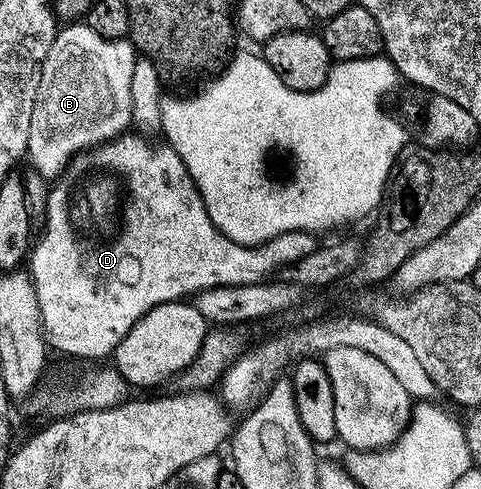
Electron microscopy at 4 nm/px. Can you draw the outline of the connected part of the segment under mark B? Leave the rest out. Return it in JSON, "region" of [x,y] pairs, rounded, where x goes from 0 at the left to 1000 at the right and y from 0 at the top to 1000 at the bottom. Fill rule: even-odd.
{"region":[[[137,47],[123,57],[83,145],[83,178],[75,186],[75,219],[67,219],[67,260],[54,294],[58,329],[79,344],[83,360],[102,366],[127,362],[158,315],[235,288],[272,262],[279,243],[274,137],[281,123],[283,102],[268,80],[218,76],[177,47]]]}

